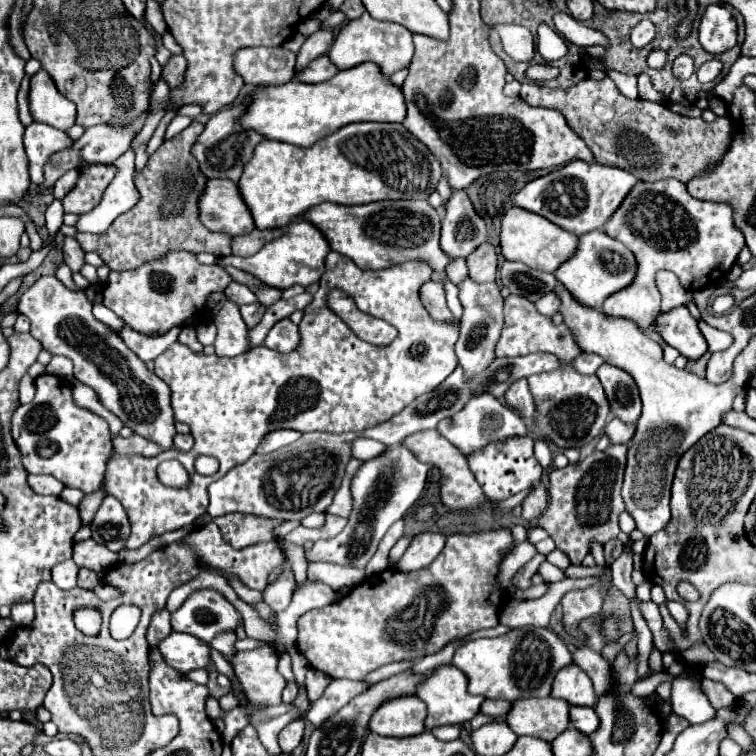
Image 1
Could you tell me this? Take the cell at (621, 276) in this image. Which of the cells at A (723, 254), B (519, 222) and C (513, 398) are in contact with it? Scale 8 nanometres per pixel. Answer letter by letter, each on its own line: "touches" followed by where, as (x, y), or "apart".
A: touches (635, 258)
B: touches (570, 256)
C: apart

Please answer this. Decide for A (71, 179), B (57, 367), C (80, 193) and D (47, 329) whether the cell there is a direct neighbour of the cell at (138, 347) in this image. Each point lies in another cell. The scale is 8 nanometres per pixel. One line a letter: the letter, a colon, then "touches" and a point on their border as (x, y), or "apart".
A: apart
B: apart
C: apart
D: touches (130, 348)

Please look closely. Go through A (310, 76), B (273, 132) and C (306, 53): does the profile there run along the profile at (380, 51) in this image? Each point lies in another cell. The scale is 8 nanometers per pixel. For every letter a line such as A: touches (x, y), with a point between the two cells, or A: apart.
A: touches (332, 62)
B: touches (368, 61)
C: touches (331, 43)

